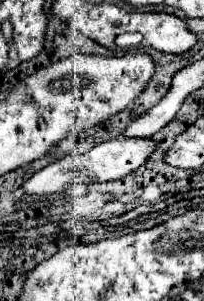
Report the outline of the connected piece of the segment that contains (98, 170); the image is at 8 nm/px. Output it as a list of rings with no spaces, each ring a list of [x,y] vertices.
[[[131,137],[111,139],[111,141],[95,145],[91,151],[87,151],[83,155],[67,155],[51,165],[47,165],[39,173],[35,173],[29,181],[25,181],[23,189],[29,195],[49,195],[49,193],[67,191],[75,183],[103,183],[103,181],[121,179],[121,177],[137,171],[143,163],[147,163],[151,153],[157,151],[157,145],[159,143],[153,139],[131,139]]]

